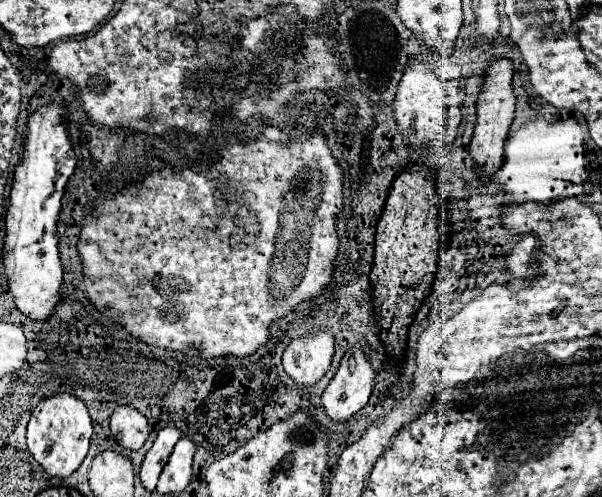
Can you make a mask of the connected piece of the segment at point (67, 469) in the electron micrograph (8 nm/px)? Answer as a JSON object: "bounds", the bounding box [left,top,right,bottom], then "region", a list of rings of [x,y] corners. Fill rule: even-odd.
{"bounds":[27,393,93,477],"region":[[[55,393],[41,399],[41,403],[33,409],[27,425],[27,447],[49,475],[69,477],[85,459],[91,433],[93,425],[85,403],[73,393]]]}

